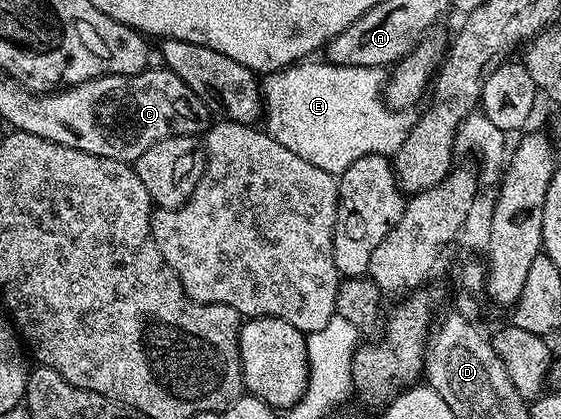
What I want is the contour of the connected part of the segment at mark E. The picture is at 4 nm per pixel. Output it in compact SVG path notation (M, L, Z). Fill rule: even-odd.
M305 59L276 73L267 74L262 81L262 125L282 147L294 151L306 163L322 167L322 171L339 175L362 155L388 157L402 147L414 122L413 114L400 107L393 107L386 100L386 73L383 68L342 67L330 65L327 60Z

